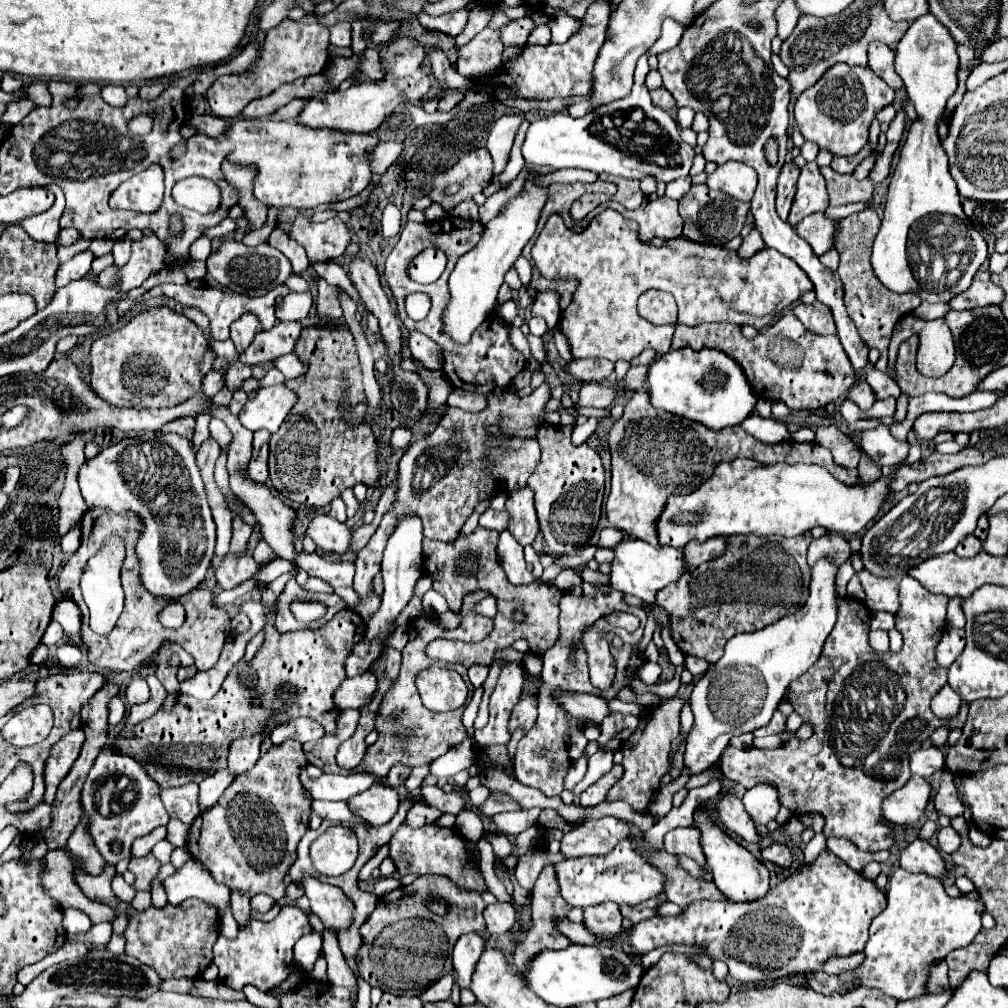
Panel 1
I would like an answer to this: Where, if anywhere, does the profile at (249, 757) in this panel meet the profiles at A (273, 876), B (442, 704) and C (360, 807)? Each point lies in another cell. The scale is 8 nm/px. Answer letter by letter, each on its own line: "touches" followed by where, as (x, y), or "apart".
A: touches (250, 768)
B: apart
C: apart

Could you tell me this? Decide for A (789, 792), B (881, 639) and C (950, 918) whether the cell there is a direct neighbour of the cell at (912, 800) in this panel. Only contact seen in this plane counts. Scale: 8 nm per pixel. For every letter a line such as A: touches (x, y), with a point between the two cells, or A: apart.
A: touches (886, 797)
B: apart
C: apart

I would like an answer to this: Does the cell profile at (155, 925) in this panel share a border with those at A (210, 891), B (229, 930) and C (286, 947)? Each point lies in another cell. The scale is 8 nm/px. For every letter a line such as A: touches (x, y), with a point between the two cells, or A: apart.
A: touches (198, 899)
B: touches (219, 924)
C: touches (212, 948)

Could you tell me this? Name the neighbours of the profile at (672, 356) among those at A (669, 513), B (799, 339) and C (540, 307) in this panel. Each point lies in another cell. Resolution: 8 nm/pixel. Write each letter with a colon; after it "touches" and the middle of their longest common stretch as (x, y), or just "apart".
A: apart
B: touches (729, 356)
C: apart

